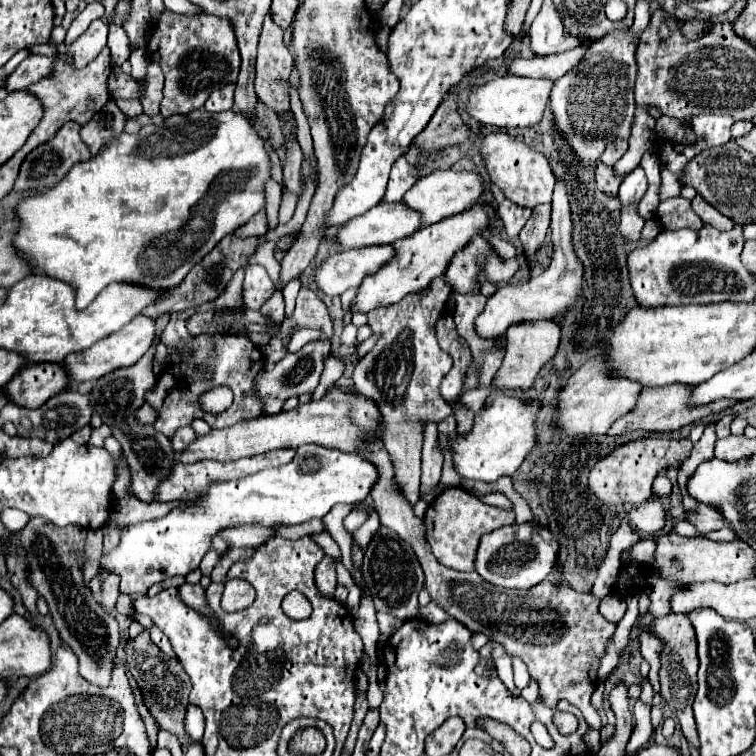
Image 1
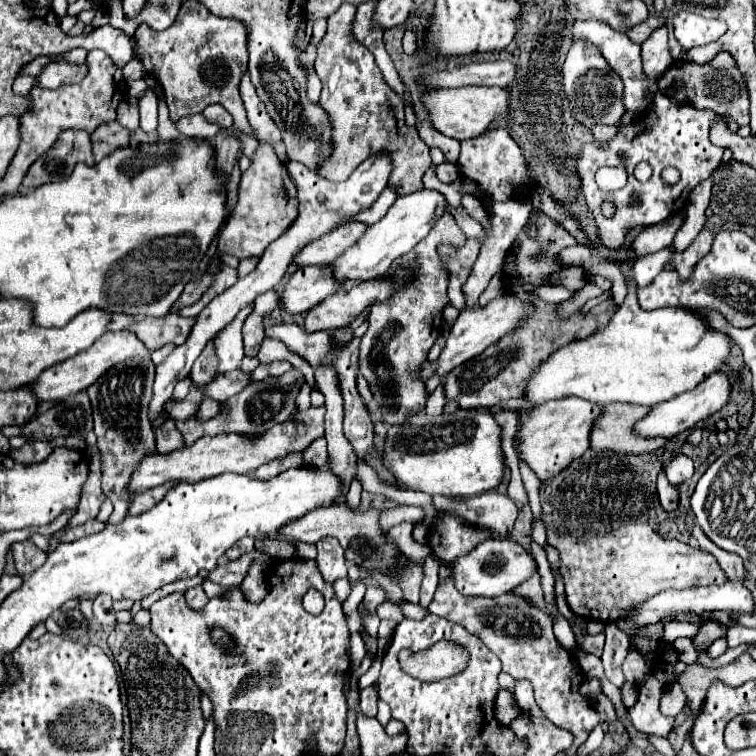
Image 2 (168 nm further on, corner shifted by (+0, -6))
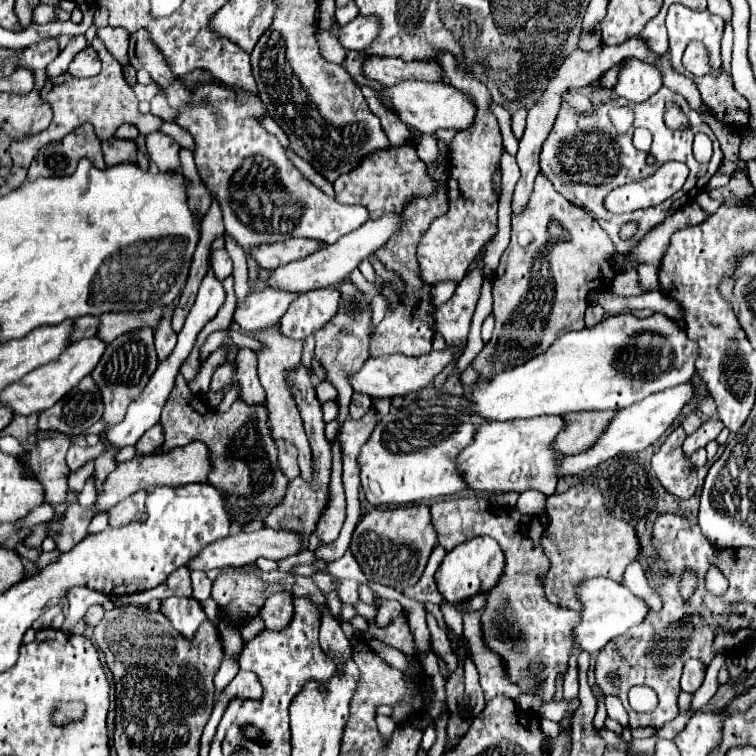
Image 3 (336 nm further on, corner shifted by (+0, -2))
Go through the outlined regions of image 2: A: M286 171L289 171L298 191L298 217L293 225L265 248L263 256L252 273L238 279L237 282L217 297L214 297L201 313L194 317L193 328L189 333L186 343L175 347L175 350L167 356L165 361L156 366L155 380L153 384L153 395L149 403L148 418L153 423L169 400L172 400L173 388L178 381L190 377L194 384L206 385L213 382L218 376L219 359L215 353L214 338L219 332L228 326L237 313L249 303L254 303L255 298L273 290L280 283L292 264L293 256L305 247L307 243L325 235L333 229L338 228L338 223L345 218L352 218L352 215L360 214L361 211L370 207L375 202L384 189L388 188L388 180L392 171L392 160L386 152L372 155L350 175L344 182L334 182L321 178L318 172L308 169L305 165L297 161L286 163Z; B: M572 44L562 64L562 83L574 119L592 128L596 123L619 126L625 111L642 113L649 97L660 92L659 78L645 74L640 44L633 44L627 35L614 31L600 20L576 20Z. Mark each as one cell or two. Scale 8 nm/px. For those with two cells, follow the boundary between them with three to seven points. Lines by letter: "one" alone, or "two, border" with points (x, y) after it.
A: two, border (213, 338), (203, 347), (203, 350), (195, 359), (190, 368), (189, 376)
B: two, border (573, 41), (576, 38), (583, 38), (600, 51), (623, 85), (622, 102), (625, 110)

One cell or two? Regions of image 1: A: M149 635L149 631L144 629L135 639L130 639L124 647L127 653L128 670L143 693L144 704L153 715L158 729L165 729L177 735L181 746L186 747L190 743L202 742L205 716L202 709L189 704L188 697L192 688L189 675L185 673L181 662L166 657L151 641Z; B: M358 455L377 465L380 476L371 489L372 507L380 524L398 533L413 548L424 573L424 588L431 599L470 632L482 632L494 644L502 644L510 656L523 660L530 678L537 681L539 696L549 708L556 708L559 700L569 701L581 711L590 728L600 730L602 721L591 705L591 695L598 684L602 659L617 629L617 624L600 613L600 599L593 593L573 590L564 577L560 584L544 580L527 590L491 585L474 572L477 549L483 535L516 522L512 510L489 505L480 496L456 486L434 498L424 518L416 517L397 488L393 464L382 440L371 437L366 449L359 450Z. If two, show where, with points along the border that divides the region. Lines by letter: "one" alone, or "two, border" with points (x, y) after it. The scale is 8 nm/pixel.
A: two, border (189, 705), (185, 710), (183, 729), (191, 742)
B: two, border (424, 518), (425, 539), (432, 554), (446, 566), (461, 571), (473, 572)

